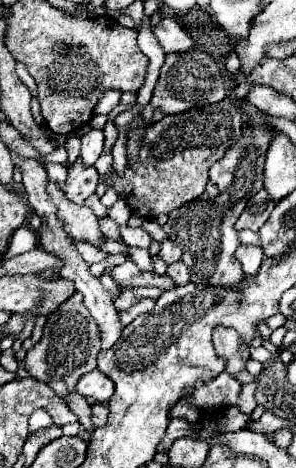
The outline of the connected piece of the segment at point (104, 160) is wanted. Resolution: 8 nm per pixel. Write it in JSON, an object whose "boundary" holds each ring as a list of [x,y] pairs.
{"boundary":[[[111,153],[101,154],[97,162],[95,163],[95,168],[101,176],[109,176],[112,173],[113,157]]]}

